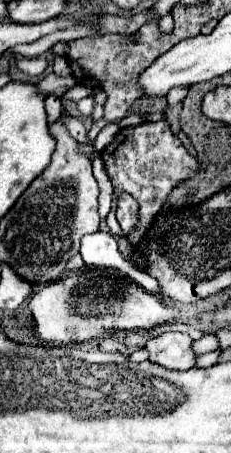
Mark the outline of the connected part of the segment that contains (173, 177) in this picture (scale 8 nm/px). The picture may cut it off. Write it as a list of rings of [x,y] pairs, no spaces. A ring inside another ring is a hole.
[[[146,121],[142,125],[122,129],[116,135],[116,139],[100,153],[100,157],[114,185],[114,201],[120,193],[130,193],[140,205],[142,223],[136,229],[136,233],[128,237],[132,245],[140,241],[144,229],[148,229],[148,225],[154,221],[158,211],[164,207],[172,189],[190,177],[190,169],[194,169],[194,173],[198,171],[198,159],[186,151],[182,141],[170,131],[166,121],[158,121],[158,123]]]

